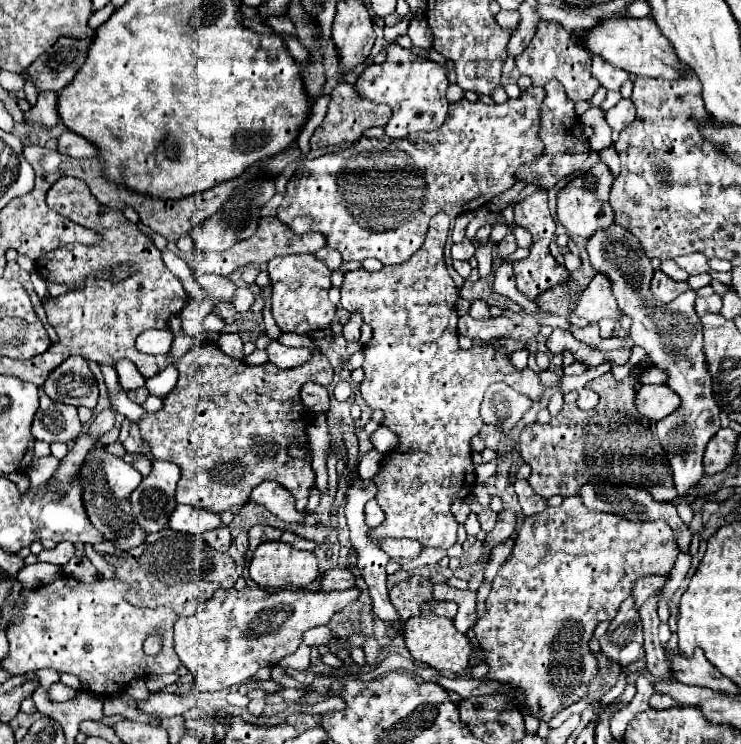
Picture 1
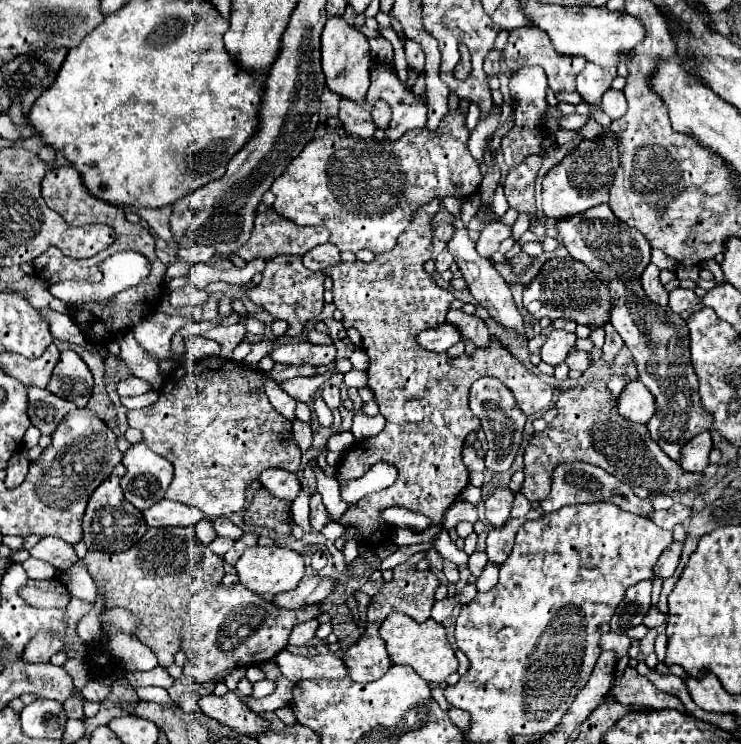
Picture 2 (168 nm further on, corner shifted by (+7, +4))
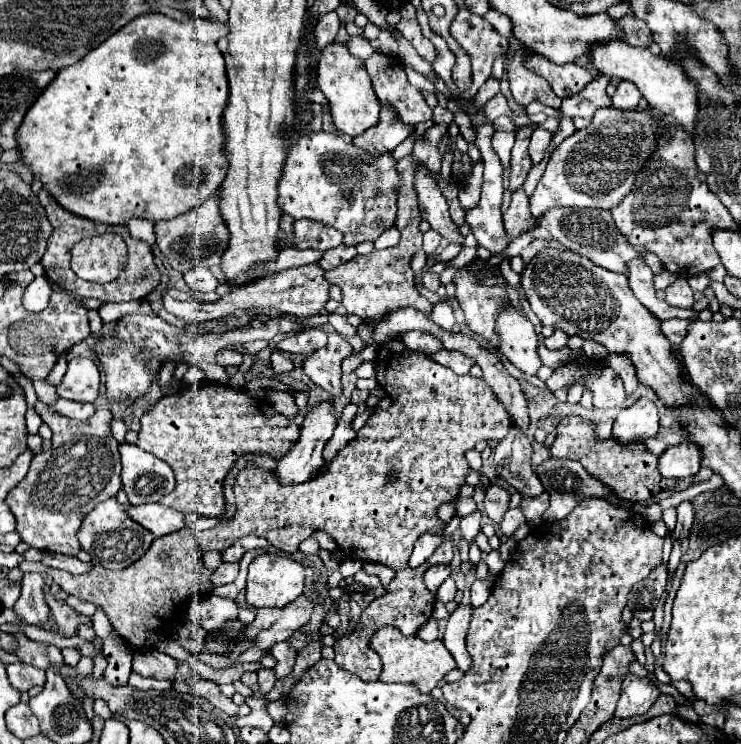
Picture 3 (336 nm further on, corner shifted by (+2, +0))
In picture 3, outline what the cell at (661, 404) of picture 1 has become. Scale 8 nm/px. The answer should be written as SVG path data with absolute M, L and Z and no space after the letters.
M641 397L633 405L619 411L613 423L613 437L621 443L645 441L657 435L659 429L659 409L653 401Z

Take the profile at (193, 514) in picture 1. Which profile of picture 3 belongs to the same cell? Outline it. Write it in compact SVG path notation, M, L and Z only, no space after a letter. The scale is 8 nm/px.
M145 503L141 507L129 505L129 517L149 529L155 537L163 537L185 527L185 513L173 511L163 503Z

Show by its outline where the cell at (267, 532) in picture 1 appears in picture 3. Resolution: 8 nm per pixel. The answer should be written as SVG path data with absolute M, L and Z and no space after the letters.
M221 563L217 567L217 571L211 575L211 581L215 585L225 585L225 583L233 583L235 577L239 573L239 563Z

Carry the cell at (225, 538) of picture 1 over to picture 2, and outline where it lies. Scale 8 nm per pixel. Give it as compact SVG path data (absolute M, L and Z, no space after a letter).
M216 537L208 547L216 553L216 555L224 555L230 547L234 545L234 541L232 539L226 539L226 537Z

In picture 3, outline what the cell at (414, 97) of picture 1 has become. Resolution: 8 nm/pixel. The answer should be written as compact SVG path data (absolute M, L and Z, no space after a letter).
M383 107L379 123L363 135L353 137L353 145L373 155L381 155L385 151L393 151L401 141L411 137L413 131L413 125L405 125L401 123L401 119L397 119L397 111L393 111L393 107Z

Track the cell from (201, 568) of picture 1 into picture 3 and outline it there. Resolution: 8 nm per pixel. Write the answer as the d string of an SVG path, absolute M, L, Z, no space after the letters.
M183 527L181 531L157 537L151 543L147 555L143 555L133 565L121 571L109 571L93 565L91 571L85 575L71 575L67 571L51 569L41 563L29 561L23 561L19 569L23 573L47 573L53 577L53 583L57 583L67 595L75 595L81 601L89 601L101 607L113 629L133 649L159 649L161 643L171 641L171 621L177 617L177 613L183 611L183 607L187 607L195 599L215 591L215 585L211 583L213 569L207 569L203 565L203 559L197 555L197 551L199 547L193 531L189 527Z

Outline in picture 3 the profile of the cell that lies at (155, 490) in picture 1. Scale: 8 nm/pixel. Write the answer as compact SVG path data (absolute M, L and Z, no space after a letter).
M129 443L121 445L119 453L123 465L123 489L131 505L157 503L175 489L171 467L159 457Z

